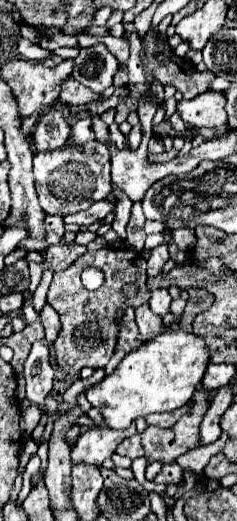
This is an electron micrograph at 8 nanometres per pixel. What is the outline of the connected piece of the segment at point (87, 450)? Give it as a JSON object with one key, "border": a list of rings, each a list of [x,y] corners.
{"border":[[[135,422],[125,431],[113,431],[107,425],[99,425],[99,429],[91,427],[87,433],[83,433],[77,441],[77,445],[71,449],[71,463],[79,465],[103,465],[105,459],[113,455],[117,445],[123,439],[137,433]]]}

